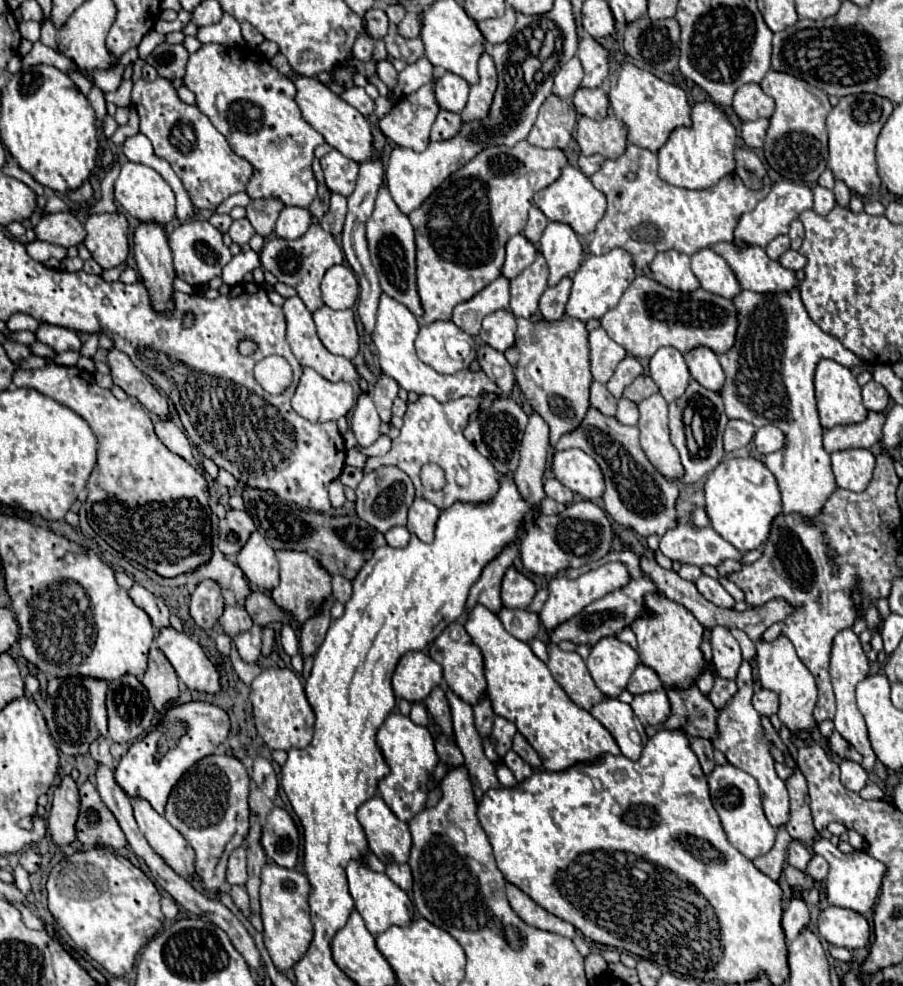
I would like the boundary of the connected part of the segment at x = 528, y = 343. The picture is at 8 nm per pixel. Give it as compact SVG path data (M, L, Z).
M563 314L559 320L531 322L517 318L515 350L519 354L513 372L521 392L531 402L533 410L543 416L551 428L551 444L563 434L575 430L589 408L589 386L593 382L589 370L589 342L585 322Z

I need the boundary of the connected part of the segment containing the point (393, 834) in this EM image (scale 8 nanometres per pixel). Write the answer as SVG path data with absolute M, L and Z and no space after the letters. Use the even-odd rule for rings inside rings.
M373 796L359 806L357 820L367 834L369 848L383 864L407 862L411 852L409 826L401 822L379 796Z

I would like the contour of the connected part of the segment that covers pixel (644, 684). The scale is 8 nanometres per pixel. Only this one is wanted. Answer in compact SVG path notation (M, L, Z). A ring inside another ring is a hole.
M639 664L635 668L635 672L631 674L629 678L629 686L627 690L631 694L643 694L643 692L655 692L655 690L663 690L663 684L659 680L659 676L655 674L653 668L645 666L645 664Z

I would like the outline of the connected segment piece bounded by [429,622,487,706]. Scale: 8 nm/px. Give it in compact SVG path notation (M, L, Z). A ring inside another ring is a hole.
M453 622L449 624L431 644L429 648L429 656L443 668L443 680L447 682L447 686L465 702L469 702L471 706L475 706L479 700L483 700L485 696L485 676L483 676L483 654L481 650L473 644L473 640L469 638L465 626L461 622ZM451 628L455 628L459 632L459 640L451 640L449 632Z

